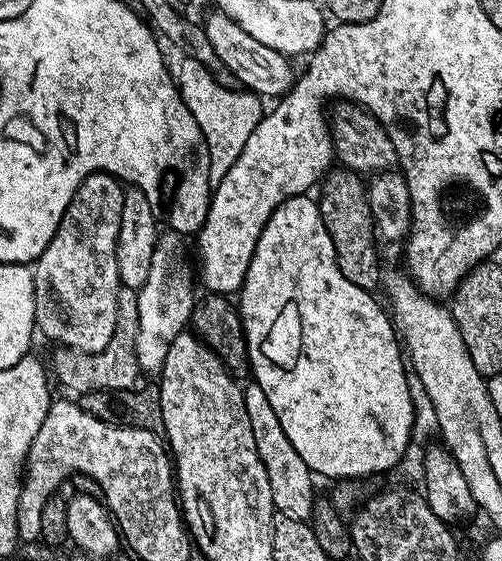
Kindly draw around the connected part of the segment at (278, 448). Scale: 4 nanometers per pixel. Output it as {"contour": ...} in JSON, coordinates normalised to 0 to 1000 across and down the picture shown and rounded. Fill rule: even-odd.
{"contour":[[[510,683],[486,688],[492,747],[500,747],[500,775],[508,775],[508,797],[516,804],[516,818],[532,840],[532,854],[540,861],[540,889],[546,909],[570,922],[586,922],[598,929],[616,929],[622,918],[627,879],[624,879],[625,845],[616,841],[612,825],[596,818],[596,804],[580,797],[580,783],[564,770],[556,745],[548,742],[548,725],[524,704],[524,690]]]}

